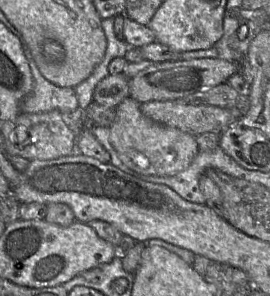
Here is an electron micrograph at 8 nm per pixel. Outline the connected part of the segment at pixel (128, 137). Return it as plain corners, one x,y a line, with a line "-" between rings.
130,97
116,106
116,117
109,130
110,143
118,153
120,160
136,172
143,172
145,175
171,176
178,174
188,168
199,151
194,135
146,117
140,110
140,102

